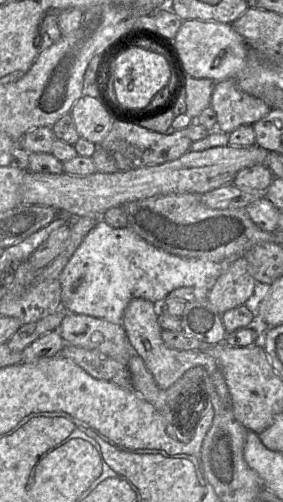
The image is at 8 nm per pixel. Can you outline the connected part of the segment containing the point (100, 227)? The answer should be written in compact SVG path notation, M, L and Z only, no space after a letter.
M100 219L58 277L61 310L121 324L123 312L132 299L142 298L156 303L177 288L209 286L210 289L212 282L222 273L224 265L163 252L139 238L128 227L113 228Z

